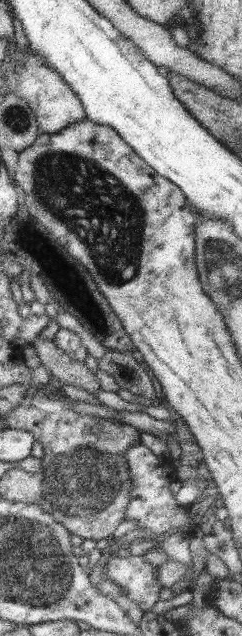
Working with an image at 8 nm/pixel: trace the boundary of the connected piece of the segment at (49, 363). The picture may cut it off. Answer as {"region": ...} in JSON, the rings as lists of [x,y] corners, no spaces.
{"region":[[[44,338],[44,341],[36,339],[32,346],[40,364],[46,366],[59,382],[72,384],[92,394],[100,390],[98,378],[84,362],[68,358],[64,352],[56,348],[56,344],[50,338]]]}

